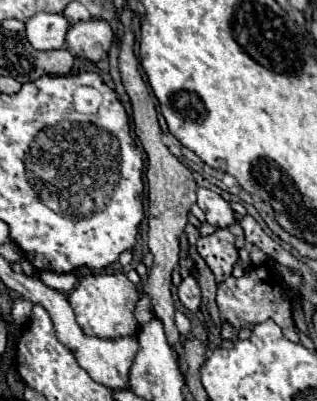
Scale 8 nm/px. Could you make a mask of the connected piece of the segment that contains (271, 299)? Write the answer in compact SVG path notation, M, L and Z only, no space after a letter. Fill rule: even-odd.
M259 267L259 269L249 269L245 271L245 275L241 279L235 279L235 277L229 277L225 279L219 287L217 287L217 305L219 305L219 311L221 311L221 319L231 323L235 329L241 329L249 323L257 325L257 323L263 323L267 319L273 319L275 323L279 323L279 327L283 327L283 333L289 337L289 339L295 339L299 341L295 329L293 329L293 319L291 319L291 309L289 309L289 303L281 297L281 285L273 281L273 285L269 281L261 281L259 275L267 275L267 269L265 267Z

